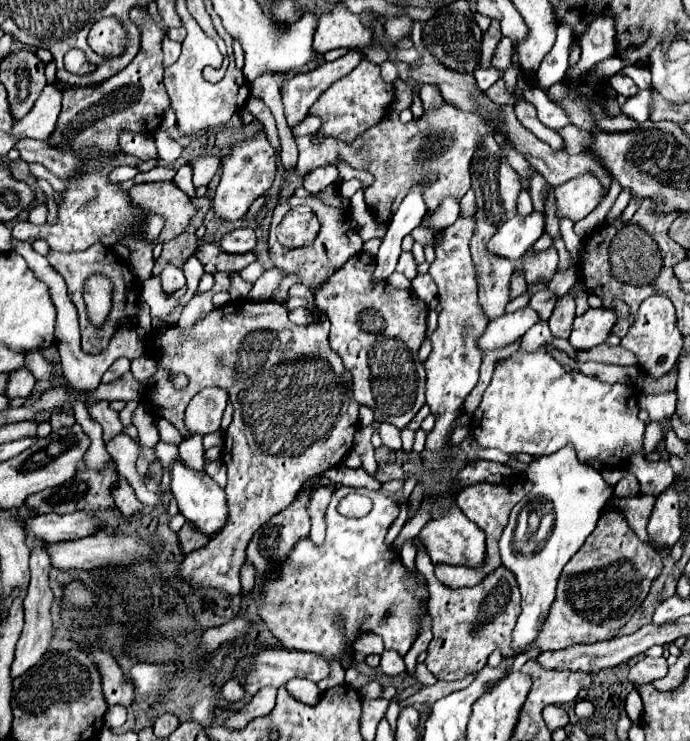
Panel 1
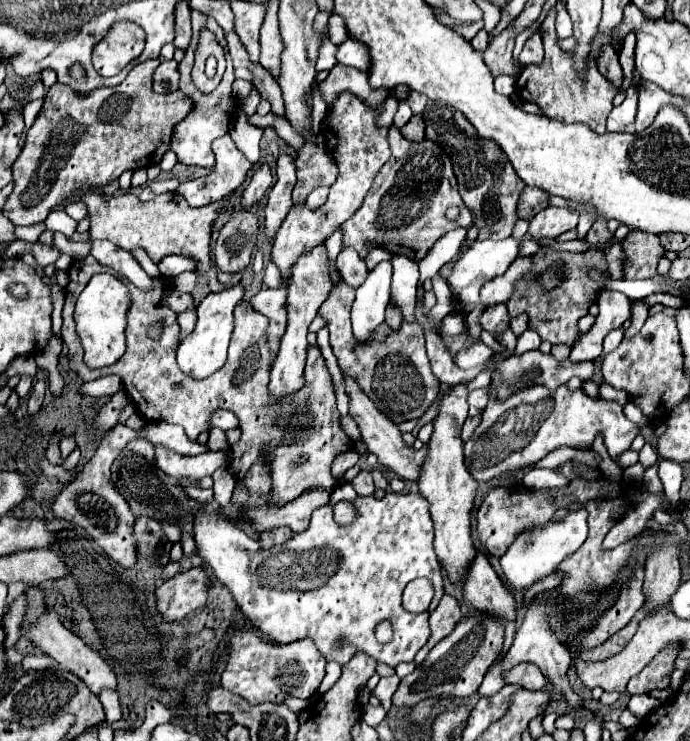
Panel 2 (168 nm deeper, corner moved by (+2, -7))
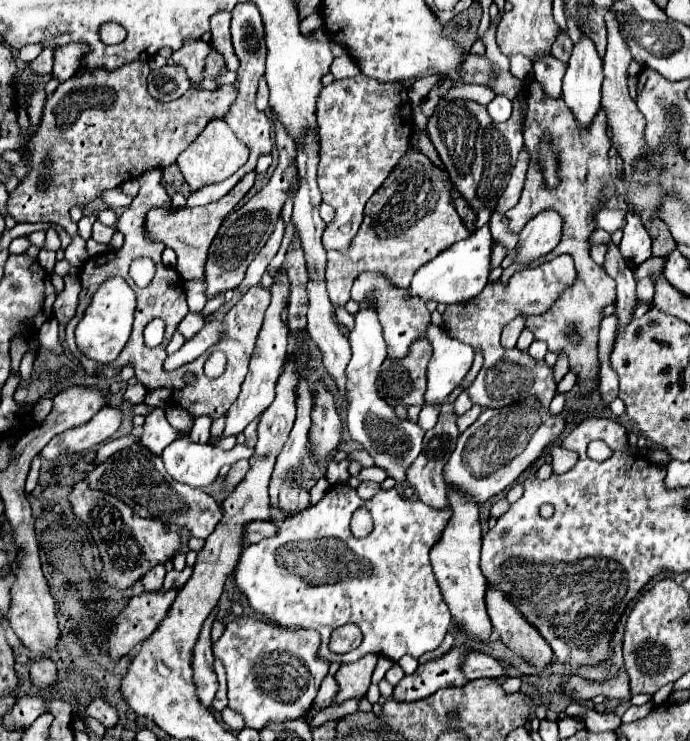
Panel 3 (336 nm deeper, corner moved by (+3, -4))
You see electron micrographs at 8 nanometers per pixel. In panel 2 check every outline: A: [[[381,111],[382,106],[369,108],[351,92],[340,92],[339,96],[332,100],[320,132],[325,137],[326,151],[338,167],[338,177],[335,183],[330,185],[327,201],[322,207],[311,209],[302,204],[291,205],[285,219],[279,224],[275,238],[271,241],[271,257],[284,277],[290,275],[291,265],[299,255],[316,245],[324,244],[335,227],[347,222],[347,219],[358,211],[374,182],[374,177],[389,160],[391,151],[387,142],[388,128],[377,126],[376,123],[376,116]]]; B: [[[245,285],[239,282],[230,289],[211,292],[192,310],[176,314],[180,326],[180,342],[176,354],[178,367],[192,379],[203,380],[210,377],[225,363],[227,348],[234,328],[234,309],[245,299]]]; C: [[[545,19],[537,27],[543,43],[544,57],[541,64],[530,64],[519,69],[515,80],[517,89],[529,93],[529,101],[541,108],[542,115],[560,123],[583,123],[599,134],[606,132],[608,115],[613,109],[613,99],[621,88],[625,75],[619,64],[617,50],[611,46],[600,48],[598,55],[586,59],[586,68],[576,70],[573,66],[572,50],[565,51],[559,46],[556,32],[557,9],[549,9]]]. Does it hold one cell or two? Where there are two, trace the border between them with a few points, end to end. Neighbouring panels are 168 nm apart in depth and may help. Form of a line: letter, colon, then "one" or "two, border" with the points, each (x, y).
A: one
B: two, border (196, 308), (195, 324), (180, 340)
C: two, border (596, 55), (595, 66), (616, 89)

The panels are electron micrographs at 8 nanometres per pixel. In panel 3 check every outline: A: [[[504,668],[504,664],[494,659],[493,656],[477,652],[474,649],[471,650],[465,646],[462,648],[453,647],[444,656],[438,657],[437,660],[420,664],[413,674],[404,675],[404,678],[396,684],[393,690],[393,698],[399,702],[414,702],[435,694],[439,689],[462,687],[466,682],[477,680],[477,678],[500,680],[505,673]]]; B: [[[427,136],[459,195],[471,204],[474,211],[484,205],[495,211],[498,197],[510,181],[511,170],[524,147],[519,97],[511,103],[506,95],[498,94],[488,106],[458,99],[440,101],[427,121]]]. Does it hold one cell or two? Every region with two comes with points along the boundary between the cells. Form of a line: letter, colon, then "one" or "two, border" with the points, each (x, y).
A: two, border (471, 650), (461, 661), (463, 675), (469, 680)
B: two, border (513, 103), (509, 117), (503, 122), (496, 122), (489, 115), (487, 106)

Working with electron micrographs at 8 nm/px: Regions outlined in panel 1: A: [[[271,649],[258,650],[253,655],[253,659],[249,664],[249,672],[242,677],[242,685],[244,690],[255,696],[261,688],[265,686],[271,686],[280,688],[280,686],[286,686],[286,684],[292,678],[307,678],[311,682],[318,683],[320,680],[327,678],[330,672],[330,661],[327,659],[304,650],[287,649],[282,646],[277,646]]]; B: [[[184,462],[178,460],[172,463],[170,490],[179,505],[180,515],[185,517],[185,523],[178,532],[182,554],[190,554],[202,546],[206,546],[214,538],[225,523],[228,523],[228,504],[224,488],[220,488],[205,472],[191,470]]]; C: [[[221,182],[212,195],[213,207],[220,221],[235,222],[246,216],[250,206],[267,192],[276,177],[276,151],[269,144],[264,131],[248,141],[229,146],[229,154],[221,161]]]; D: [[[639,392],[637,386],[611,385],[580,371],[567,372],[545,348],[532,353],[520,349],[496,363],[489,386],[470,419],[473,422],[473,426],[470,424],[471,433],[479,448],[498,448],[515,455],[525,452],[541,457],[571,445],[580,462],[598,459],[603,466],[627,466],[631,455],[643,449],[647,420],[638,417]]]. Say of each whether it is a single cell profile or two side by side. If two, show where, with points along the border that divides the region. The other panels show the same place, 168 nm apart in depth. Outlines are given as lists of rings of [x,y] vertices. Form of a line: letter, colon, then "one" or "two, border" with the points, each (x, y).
A: one
B: two, border (186, 525), (191, 526), (210, 538)
C: one
D: one

